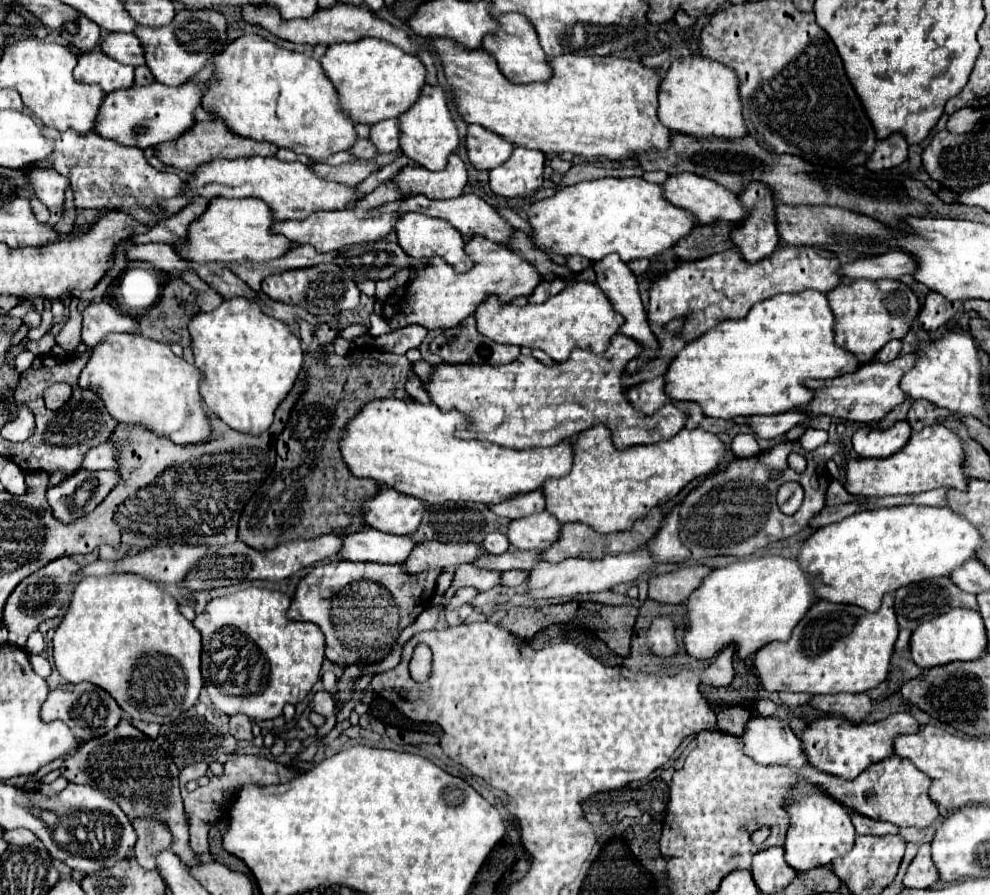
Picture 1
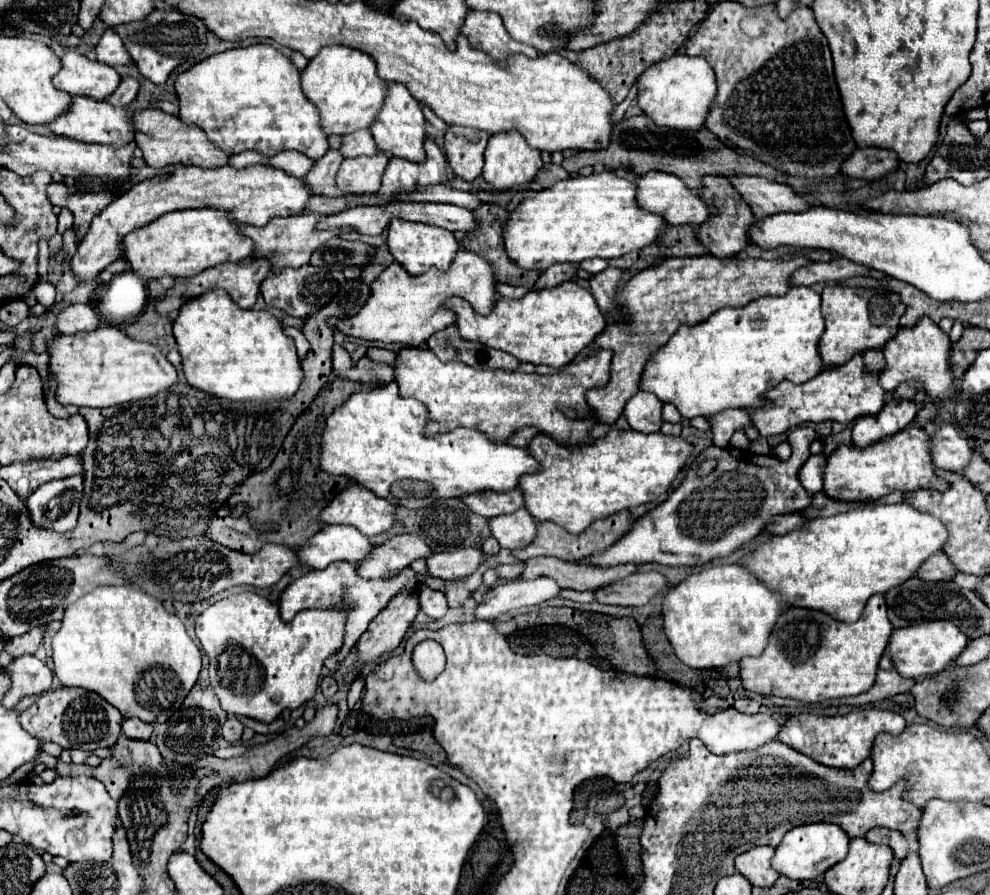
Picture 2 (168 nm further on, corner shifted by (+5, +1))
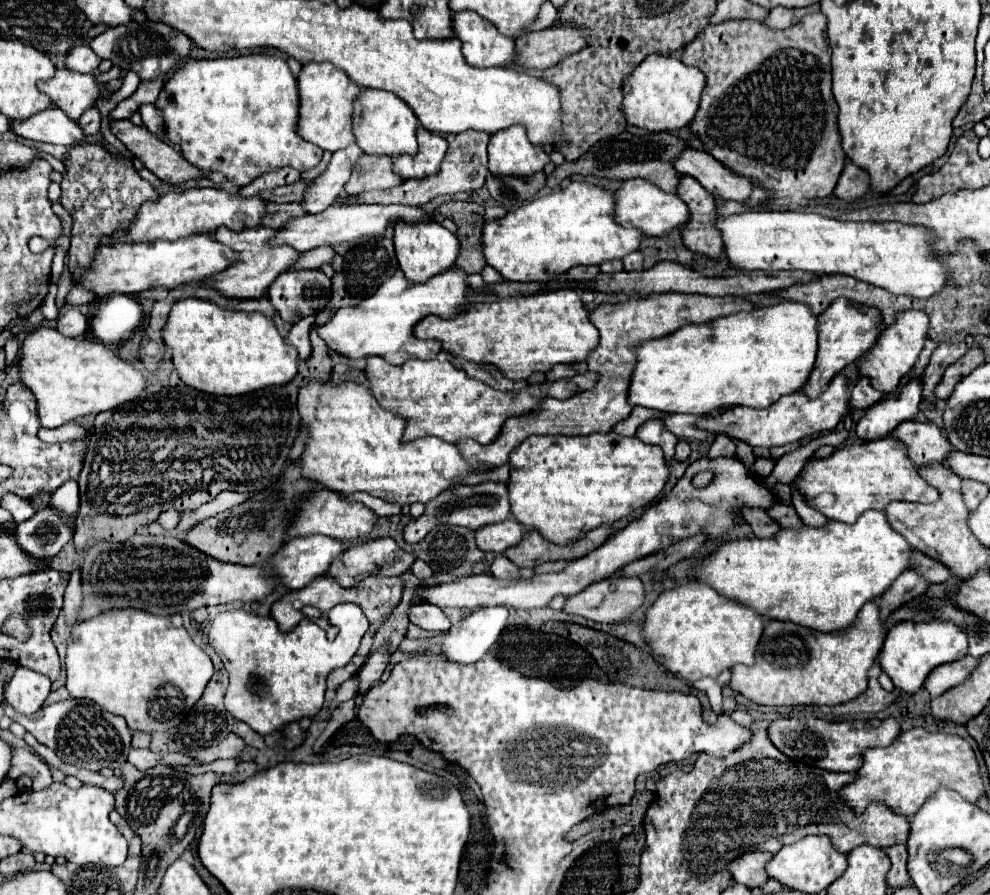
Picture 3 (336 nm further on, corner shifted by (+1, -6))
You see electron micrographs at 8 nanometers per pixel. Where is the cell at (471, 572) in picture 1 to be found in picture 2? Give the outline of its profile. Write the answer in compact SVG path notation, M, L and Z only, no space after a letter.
M523 561L515 563L515 565L499 565L495 567L499 571L499 581L511 581L511 579L517 579L521 573L523 573Z

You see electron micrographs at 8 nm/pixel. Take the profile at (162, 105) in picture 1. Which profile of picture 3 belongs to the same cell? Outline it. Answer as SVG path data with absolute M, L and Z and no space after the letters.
M49 108L23 122L11 122L11 130L29 140L61 146L71 146L79 144L81 140L87 140L87 134L79 126L79 122L69 118L59 108Z

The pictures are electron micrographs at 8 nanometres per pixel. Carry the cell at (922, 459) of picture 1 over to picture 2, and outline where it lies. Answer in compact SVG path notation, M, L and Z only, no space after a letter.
M907 427L891 437L885 437L865 449L839 445L829 457L823 469L823 493L835 501L877 501L891 491L917 491L937 489L945 491L947 483L933 473L933 461L929 455L929 435L919 427Z

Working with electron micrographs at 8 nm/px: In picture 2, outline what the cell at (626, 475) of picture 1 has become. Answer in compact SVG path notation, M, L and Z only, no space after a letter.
M611 425L609 433L589 445L565 447L549 435L535 435L527 447L541 461L541 473L521 477L525 509L537 521L553 521L569 533L583 533L595 519L605 519L621 509L655 501L671 487L687 463L691 445L683 437L663 433L639 433Z

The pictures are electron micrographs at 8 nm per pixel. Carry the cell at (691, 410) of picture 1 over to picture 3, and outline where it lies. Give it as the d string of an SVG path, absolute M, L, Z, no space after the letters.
M649 418L649 420L645 420L637 428L635 436L641 442L645 442L645 444L657 444L657 446L661 446L663 452L665 452L665 456L667 456L667 460L671 460L675 456L675 444L677 444L679 438L665 428L665 424L663 424L661 418Z

